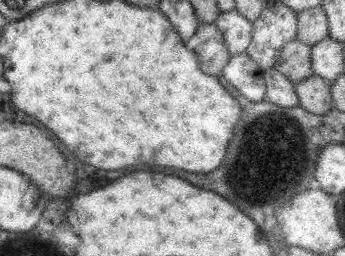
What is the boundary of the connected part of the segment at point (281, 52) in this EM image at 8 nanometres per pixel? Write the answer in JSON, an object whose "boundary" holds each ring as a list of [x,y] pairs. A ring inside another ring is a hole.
{"boundary":[[[296,38],[284,43],[274,55],[273,69],[283,74],[290,82],[297,83],[313,74],[310,62],[311,46]]]}

